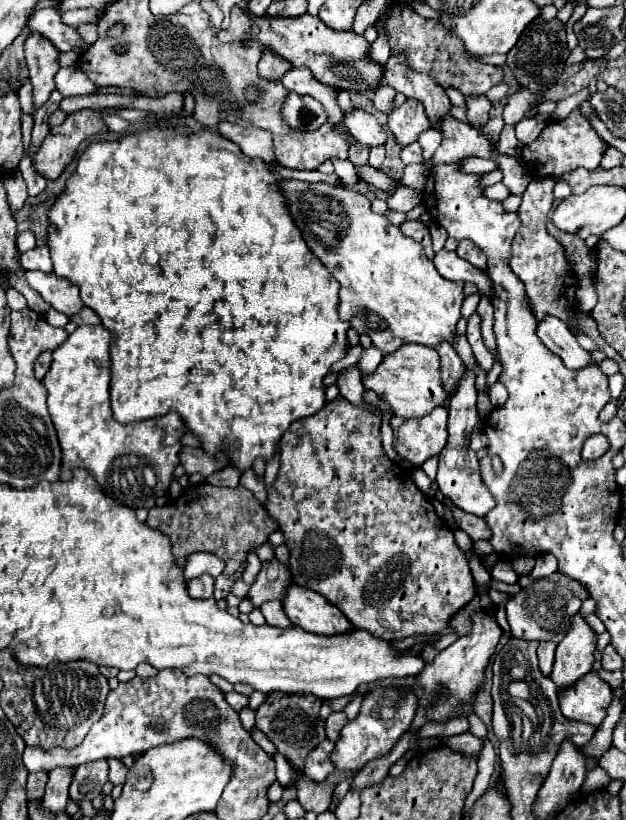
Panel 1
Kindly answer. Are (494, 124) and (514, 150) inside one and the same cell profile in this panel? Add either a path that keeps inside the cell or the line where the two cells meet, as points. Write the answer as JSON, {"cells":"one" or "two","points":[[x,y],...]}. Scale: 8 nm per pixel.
{"cells":"two","points":[[495,145],[498,145],[500,134],[502,133],[504,124]]}

